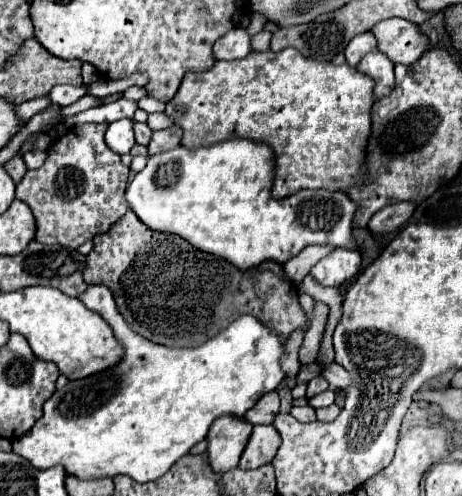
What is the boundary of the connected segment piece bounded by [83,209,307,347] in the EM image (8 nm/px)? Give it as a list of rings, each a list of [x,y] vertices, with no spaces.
[[[131,209],[111,227],[111,231],[95,235],[93,251],[87,255],[83,269],[83,279],[85,283],[107,285],[129,329],[165,347],[197,347],[211,339],[215,333],[223,331],[239,315],[253,315],[261,319],[261,323],[271,327],[271,331],[275,331],[283,341],[291,335],[293,329],[303,329],[307,323],[307,317],[297,299],[297,287],[285,277],[283,265],[275,261],[263,261],[259,267],[241,271],[221,257],[199,251],[177,235],[151,231]]]

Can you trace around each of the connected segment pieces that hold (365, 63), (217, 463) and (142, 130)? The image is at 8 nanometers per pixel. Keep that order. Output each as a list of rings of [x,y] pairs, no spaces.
[[[371,51],[367,53],[359,65],[357,71],[369,75],[375,81],[375,97],[385,97],[393,91],[395,87],[395,77],[393,77],[393,63],[391,59],[381,53],[381,51]]]
[[[221,415],[219,419],[213,421],[207,433],[207,441],[209,441],[207,453],[213,471],[225,473],[237,467],[239,457],[251,437],[251,431],[253,425],[243,417]]]
[[[135,123],[135,139],[139,145],[149,145],[149,139],[151,139],[151,129],[147,123]]]

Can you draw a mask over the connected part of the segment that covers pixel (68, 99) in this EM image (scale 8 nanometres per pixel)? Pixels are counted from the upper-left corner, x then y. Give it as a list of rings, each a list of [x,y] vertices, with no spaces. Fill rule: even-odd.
[[[59,85],[59,87],[53,87],[51,93],[49,93],[49,99],[53,103],[59,103],[59,105],[69,105],[69,103],[75,103],[77,99],[81,99],[83,95],[87,95],[87,87],[81,85],[81,87],[73,87],[73,85]]]

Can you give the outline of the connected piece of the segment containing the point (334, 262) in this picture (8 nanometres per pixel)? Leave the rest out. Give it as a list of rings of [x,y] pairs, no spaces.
[[[335,249],[331,255],[319,261],[311,269],[311,275],[325,287],[339,287],[343,281],[357,275],[361,265],[361,253],[353,249]]]

